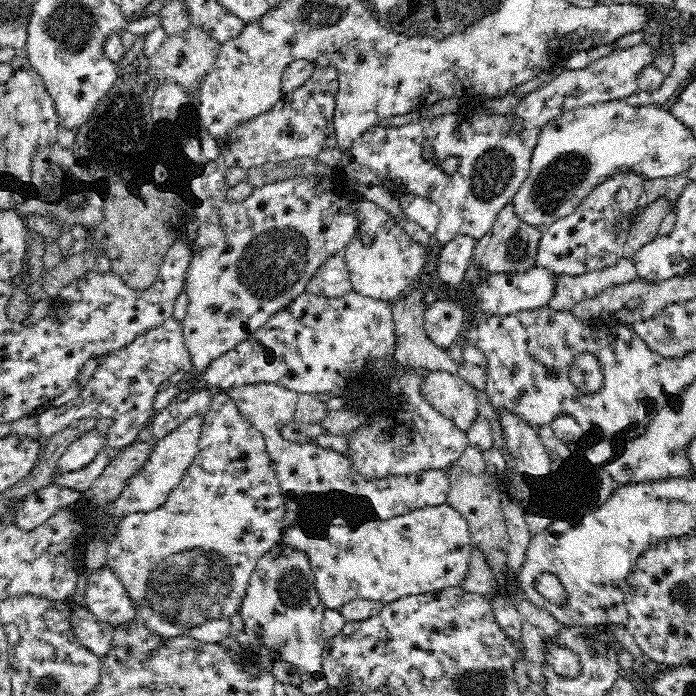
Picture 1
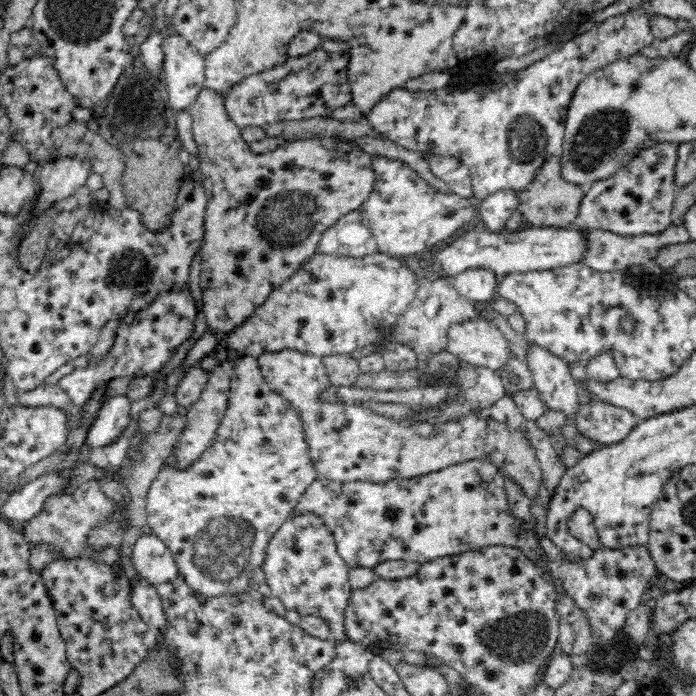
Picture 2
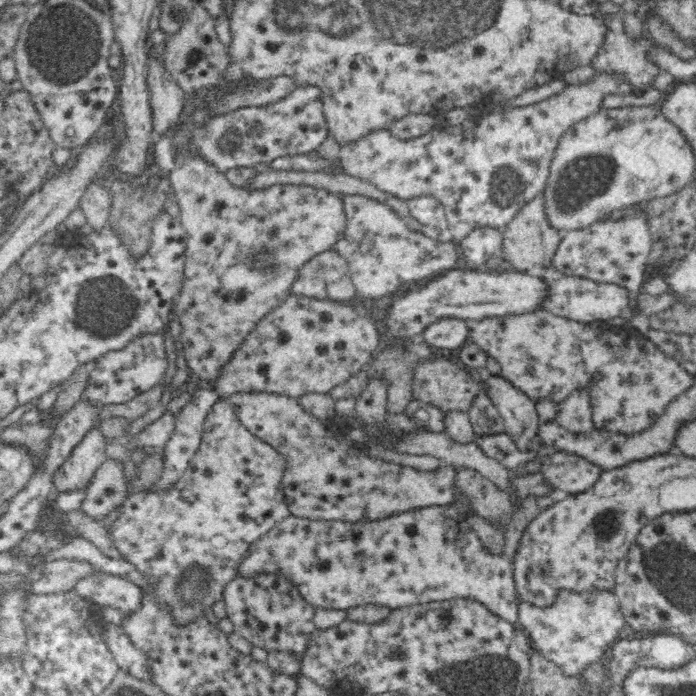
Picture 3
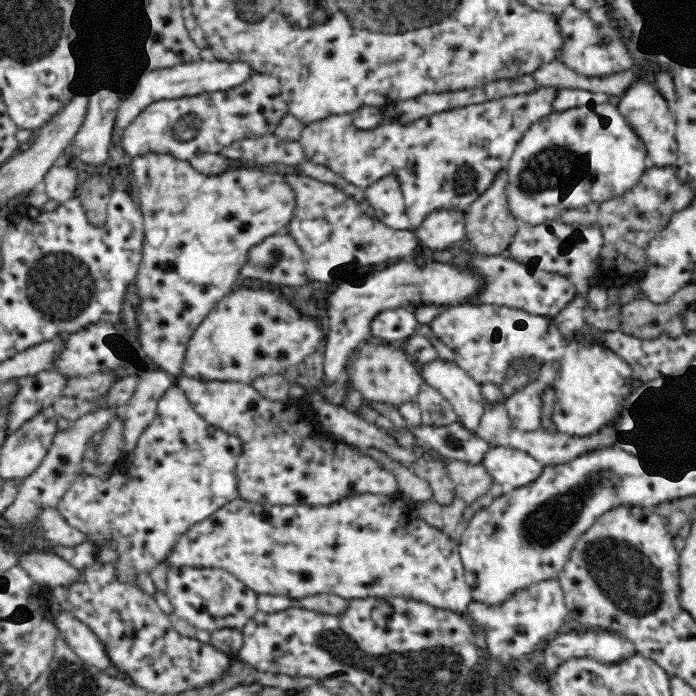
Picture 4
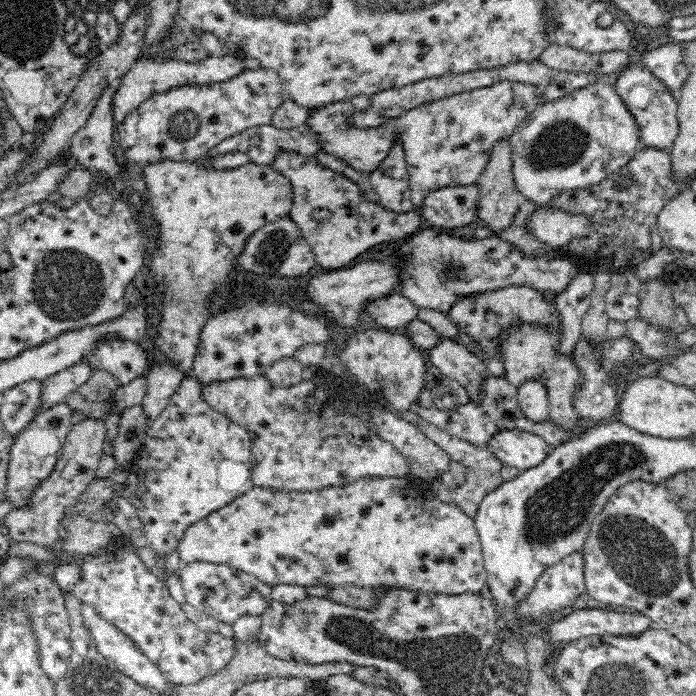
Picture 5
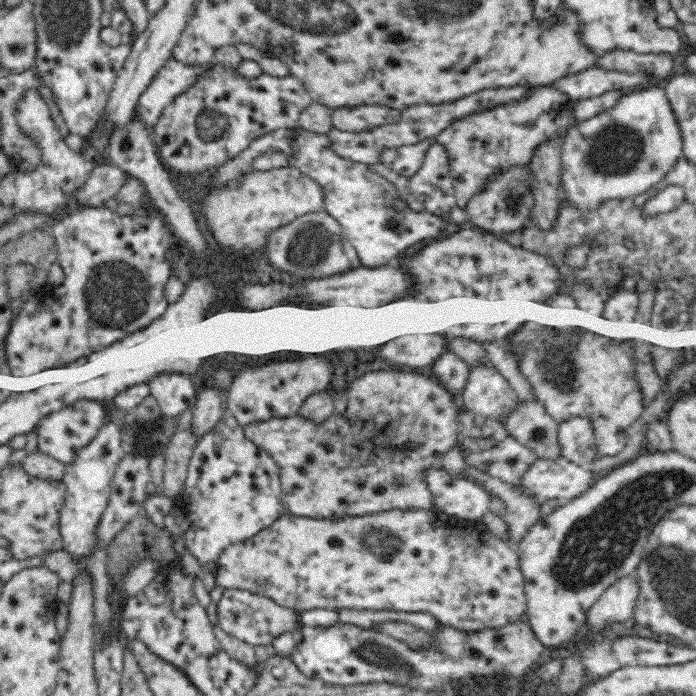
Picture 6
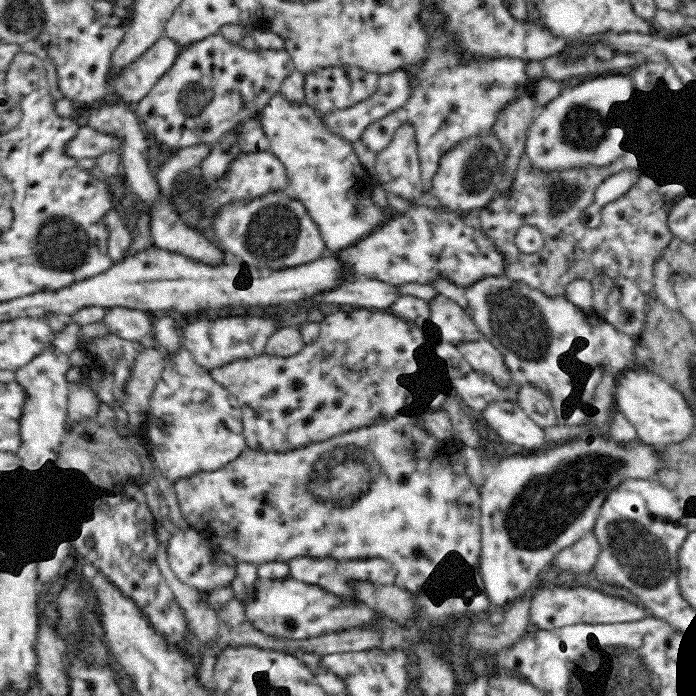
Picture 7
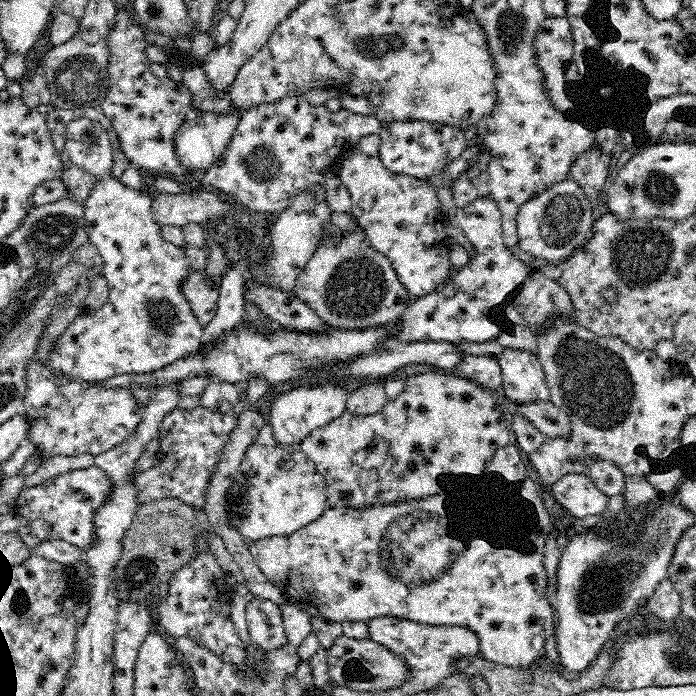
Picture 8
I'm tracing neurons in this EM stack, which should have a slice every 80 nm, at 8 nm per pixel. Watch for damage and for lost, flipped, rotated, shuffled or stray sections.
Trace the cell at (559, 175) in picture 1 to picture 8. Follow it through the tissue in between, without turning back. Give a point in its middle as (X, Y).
(667, 181)

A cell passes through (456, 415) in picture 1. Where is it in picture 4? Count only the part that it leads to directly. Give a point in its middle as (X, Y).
(382, 373)

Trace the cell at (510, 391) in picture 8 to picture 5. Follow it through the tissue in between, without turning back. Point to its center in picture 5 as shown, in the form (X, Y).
(458, 362)

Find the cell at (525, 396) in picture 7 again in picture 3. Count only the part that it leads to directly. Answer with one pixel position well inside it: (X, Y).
(575, 414)

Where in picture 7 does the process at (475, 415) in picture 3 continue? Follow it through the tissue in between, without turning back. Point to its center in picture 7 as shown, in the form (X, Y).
(453, 364)

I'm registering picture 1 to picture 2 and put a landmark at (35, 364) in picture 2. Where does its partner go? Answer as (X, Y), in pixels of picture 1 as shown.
(12, 403)

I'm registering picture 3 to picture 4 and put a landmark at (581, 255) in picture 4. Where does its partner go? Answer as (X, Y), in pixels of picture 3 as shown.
(627, 257)

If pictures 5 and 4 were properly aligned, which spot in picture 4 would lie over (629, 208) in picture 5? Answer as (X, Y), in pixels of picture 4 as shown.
(626, 227)

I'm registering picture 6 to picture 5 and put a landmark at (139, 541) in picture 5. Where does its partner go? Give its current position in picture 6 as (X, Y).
(181, 574)

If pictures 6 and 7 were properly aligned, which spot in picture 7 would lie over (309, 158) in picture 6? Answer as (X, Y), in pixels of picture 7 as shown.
(285, 138)

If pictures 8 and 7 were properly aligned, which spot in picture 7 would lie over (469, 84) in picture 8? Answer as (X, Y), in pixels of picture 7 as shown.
(386, 24)

